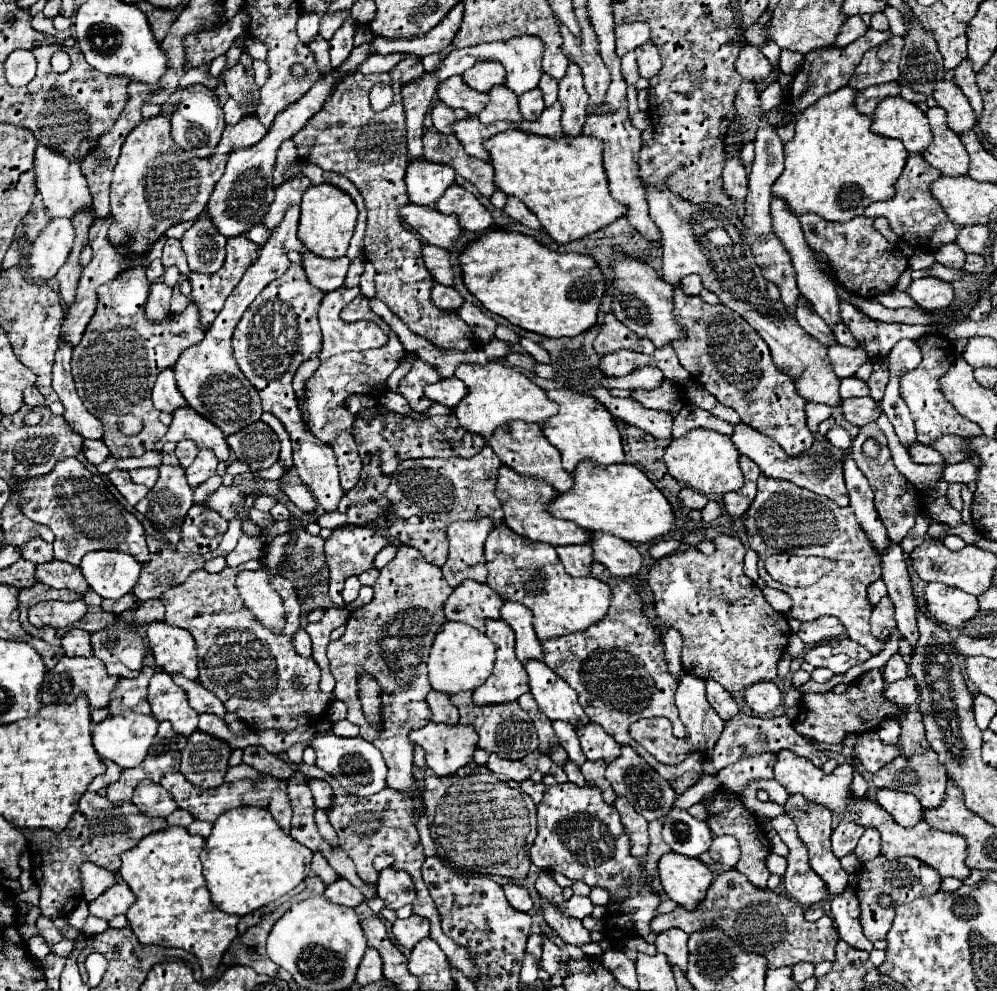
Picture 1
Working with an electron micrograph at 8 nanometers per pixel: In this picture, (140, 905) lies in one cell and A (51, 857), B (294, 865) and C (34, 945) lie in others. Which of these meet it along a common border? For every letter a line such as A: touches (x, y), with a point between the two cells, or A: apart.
A: touches (142, 838)
B: touches (208, 887)
C: apart

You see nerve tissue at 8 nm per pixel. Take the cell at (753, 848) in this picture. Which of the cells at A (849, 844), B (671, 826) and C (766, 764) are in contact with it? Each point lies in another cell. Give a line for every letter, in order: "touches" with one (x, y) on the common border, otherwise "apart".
A: apart
B: touches (709, 828)
C: touches (729, 790)

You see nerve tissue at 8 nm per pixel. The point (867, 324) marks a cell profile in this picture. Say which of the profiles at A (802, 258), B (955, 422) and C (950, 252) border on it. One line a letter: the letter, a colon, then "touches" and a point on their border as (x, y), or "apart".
A: touches (838, 309)
B: touches (927, 334)
C: apart

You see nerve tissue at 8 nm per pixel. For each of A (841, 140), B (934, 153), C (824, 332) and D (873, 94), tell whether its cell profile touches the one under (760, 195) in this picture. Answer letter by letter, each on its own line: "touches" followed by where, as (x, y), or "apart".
A: touches (781, 172)
B: apart
C: touches (796, 307)
D: apart

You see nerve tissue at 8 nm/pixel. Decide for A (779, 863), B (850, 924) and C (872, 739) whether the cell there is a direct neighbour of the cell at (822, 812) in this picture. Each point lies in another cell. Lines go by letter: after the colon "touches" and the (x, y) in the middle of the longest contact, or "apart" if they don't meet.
A: apart
B: touches (841, 890)
C: apart

